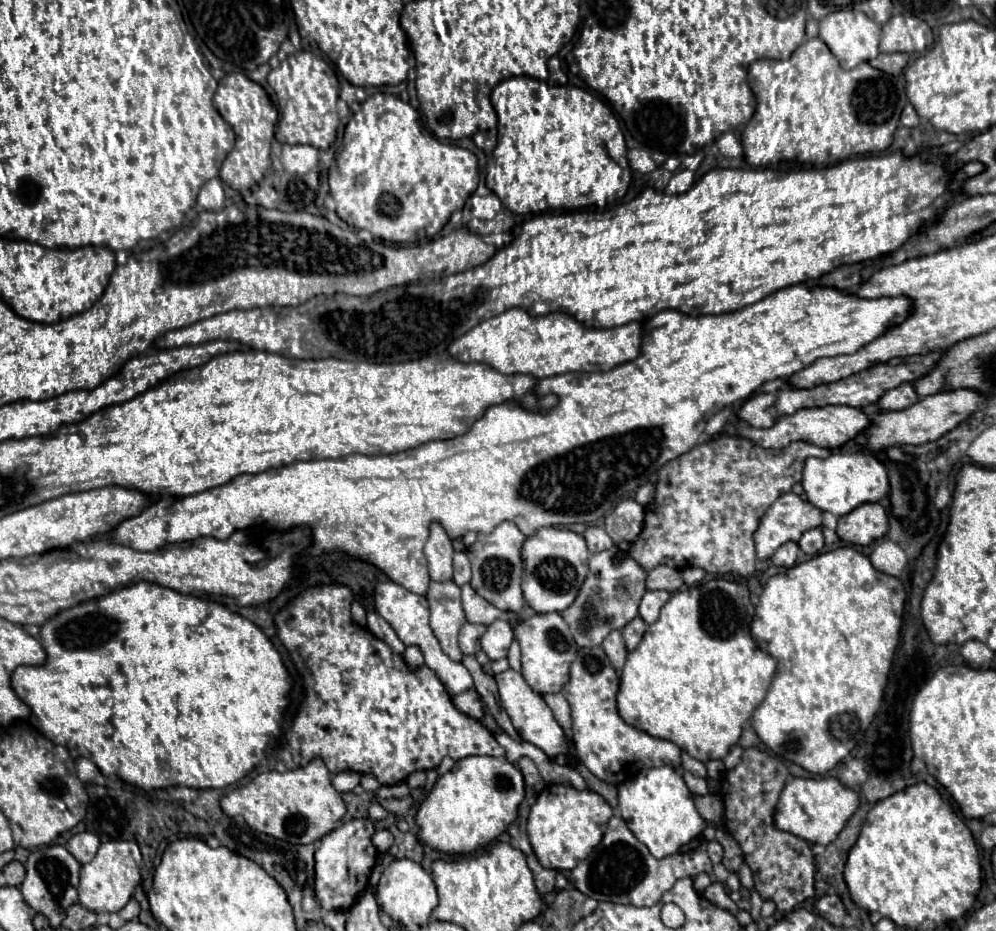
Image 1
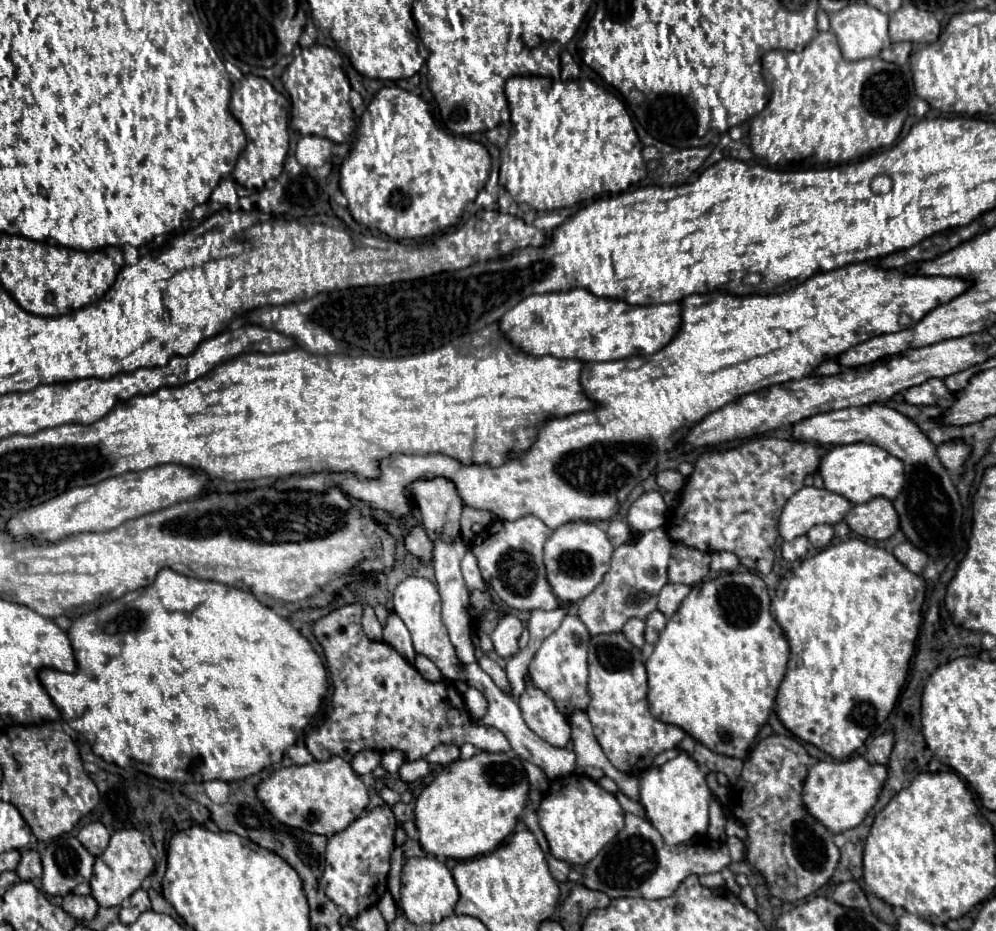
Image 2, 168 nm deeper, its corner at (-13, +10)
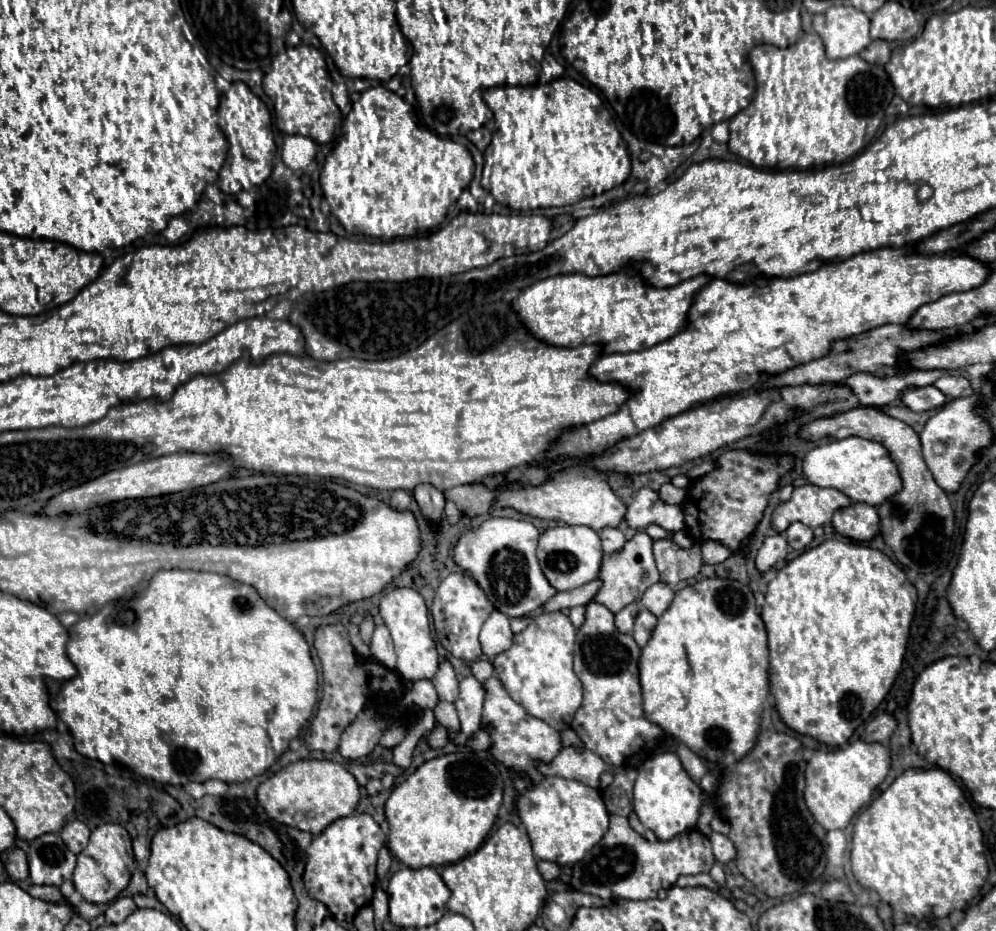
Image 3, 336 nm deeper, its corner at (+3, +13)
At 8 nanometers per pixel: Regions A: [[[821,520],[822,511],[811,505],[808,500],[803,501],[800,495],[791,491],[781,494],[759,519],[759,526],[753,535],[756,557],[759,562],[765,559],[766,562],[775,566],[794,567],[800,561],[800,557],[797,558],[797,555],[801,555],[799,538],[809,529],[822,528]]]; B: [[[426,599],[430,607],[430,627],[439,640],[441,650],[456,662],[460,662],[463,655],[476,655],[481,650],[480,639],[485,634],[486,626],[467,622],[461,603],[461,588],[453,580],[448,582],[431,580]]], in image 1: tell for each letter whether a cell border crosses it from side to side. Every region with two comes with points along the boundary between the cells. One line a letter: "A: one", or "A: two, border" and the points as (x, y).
A: two, border (797, 542), (787, 540), (769, 558), (769, 561)
B: two, border (466, 622), (457, 633), (458, 649), (463, 654)

